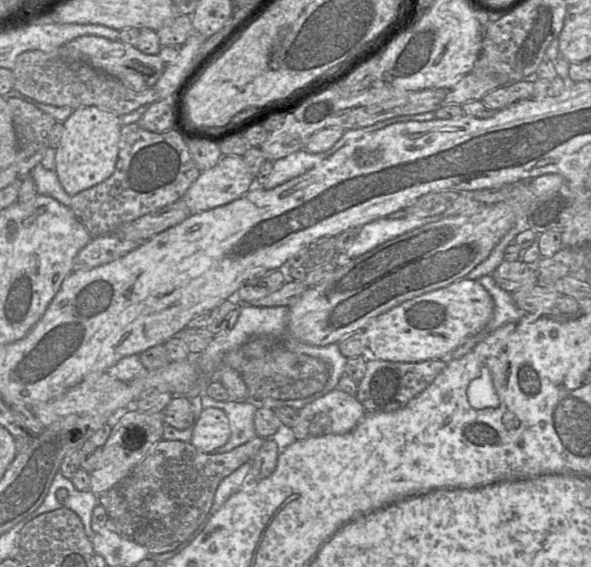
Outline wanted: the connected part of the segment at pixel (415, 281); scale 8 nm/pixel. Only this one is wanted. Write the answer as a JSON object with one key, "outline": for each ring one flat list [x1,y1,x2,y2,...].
{"outline":[[503,201,485,206,474,215,441,218,385,241,328,274,305,291,289,306,288,334,308,345,325,346,362,331,377,316,408,300,445,288,461,279,483,262,500,239,516,222,517,207]]}

